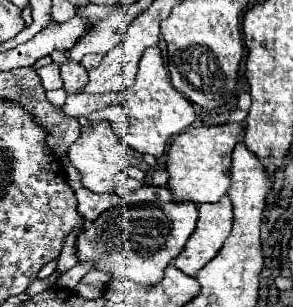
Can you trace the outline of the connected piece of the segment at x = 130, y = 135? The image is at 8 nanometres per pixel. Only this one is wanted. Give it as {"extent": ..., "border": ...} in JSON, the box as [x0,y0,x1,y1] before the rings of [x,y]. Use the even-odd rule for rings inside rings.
{"extent":[113,45,195,157],"border":[[[157,45],[147,49],[141,57],[135,83],[127,89],[125,107],[129,109],[129,121],[113,125],[115,135],[131,149],[139,153],[151,153],[155,157],[161,157],[165,153],[165,145],[173,135],[183,133],[195,121],[193,105],[171,85],[171,79],[167,77],[167,69],[163,65],[161,49]]]}

